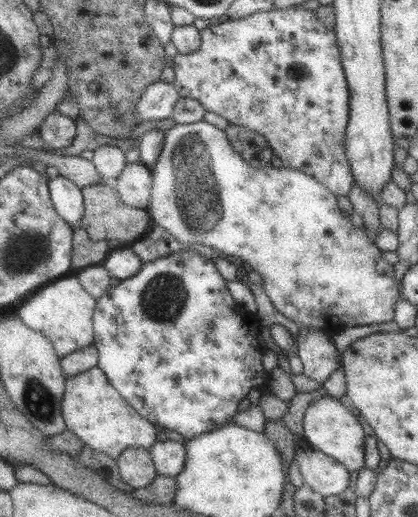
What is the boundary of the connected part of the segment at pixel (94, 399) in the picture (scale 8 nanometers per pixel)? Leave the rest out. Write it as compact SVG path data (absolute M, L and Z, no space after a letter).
M97 366L74 376L65 376L64 394L60 404L66 429L74 433L84 445L107 454L114 461L126 448L149 450L156 442L154 423L142 418L121 397L118 391L110 386L103 370Z

